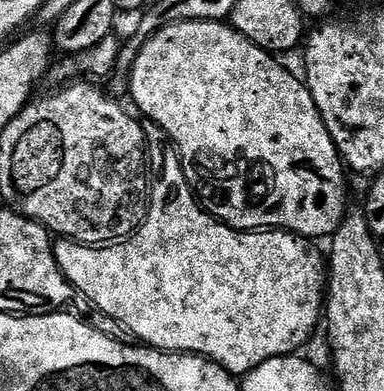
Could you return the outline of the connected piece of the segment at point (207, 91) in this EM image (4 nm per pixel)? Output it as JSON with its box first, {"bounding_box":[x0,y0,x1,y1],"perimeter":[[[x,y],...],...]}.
{"bounding_box":[128,21,348,240],"perimeter":[[[225,21],[221,22],[171,22],[169,26],[162,27],[161,30],[157,30],[156,33],[150,35],[141,43],[138,55],[134,61],[133,66],[128,71],[128,77],[130,77],[130,94],[134,97],[136,105],[142,109],[141,117],[143,119],[151,118],[164,133],[170,134],[169,141],[176,147],[178,156],[182,160],[182,171],[186,173],[186,179],[190,182],[190,185],[197,197],[200,199],[203,207],[209,210],[211,214],[220,222],[226,223],[228,226],[233,226],[236,230],[261,230],[263,228],[277,228],[285,230],[291,234],[297,234],[307,240],[319,240],[325,236],[333,235],[334,231],[342,225],[343,218],[347,217],[348,209],[346,210],[346,174],[344,169],[344,163],[342,161],[341,154],[338,153],[336,144],[332,140],[332,136],[328,132],[328,128],[324,124],[324,120],[320,116],[318,106],[312,100],[310,95],[310,89],[306,87],[305,81],[300,78],[293,78],[291,74],[287,72],[279,63],[277,57],[273,54],[269,54],[266,50],[260,49],[256,43],[250,42],[240,32],[236,32],[234,27],[227,24]]]}

